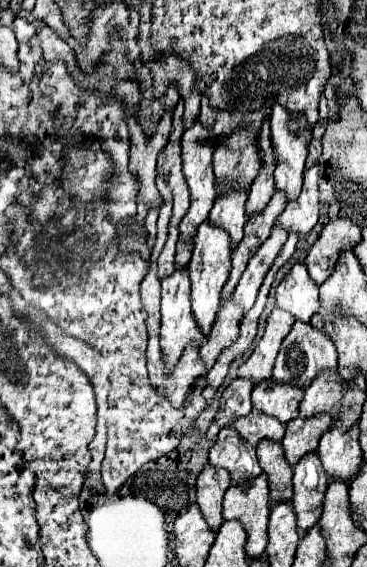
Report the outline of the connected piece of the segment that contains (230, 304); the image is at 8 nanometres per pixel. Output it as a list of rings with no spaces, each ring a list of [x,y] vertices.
[[[229,296],[223,302],[221,310],[217,312],[215,324],[213,324],[209,336],[205,338],[205,342],[203,342],[201,350],[199,350],[201,356],[203,356],[203,360],[205,360],[205,364],[207,364],[207,368],[211,368],[215,364],[217,356],[221,354],[221,350],[227,348],[237,338],[241,318],[243,318],[241,306],[237,306],[235,298]]]

